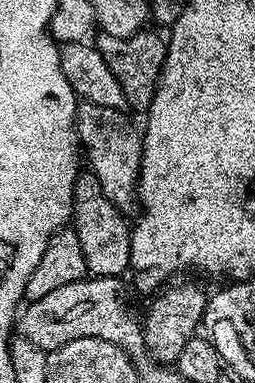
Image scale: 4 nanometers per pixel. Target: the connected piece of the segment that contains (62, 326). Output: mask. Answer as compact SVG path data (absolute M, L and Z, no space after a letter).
M87 276L81 278L79 282L64 284L61 288L55 288L53 292L48 292L48 296L40 296L40 300L29 303L21 311L16 322L16 330L21 337L27 338L36 348L44 351L52 351L60 348L64 344L72 344L72 340L81 338L103 338L112 344L116 344L132 360L146 358L148 351L144 344L144 332L142 322L126 307L126 294L122 291L121 277L116 278L96 278Z

